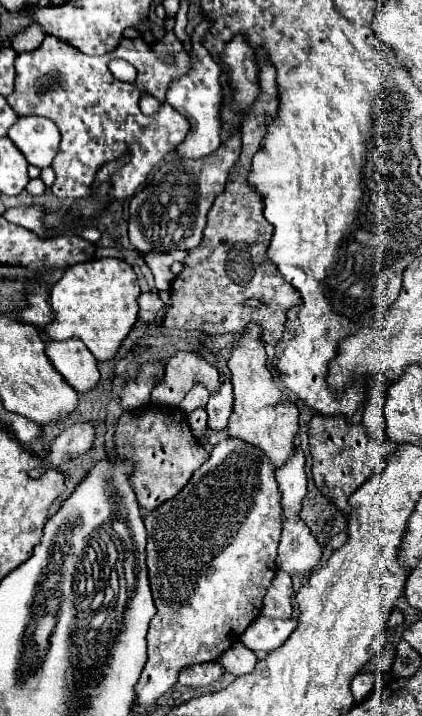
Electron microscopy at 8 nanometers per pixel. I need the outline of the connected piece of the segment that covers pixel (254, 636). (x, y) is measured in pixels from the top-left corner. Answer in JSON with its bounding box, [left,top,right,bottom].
[241,615,297,651]

